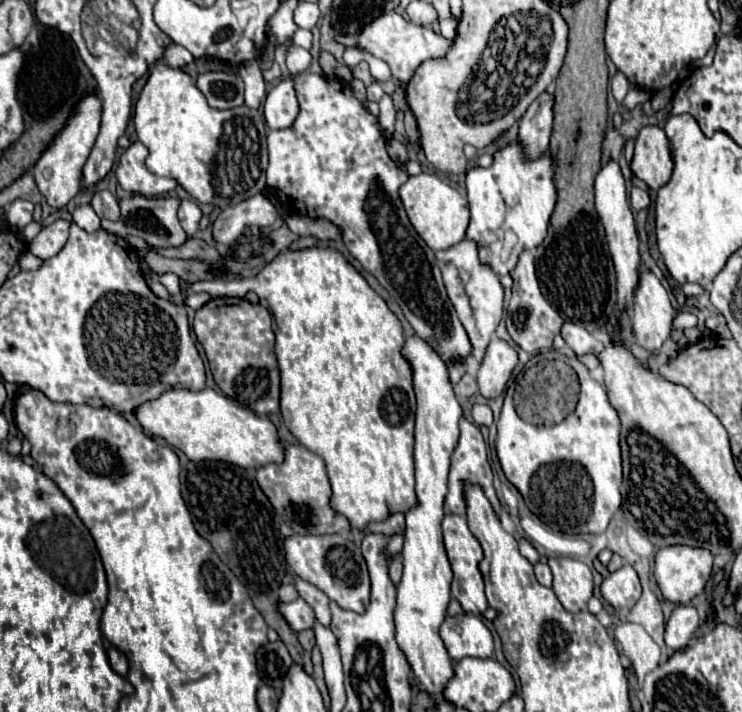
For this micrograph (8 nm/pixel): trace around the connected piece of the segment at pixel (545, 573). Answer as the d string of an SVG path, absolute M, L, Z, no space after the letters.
M538 562L538 564L534 566L534 572L536 572L536 578L538 578L538 582L540 582L542 586L552 586L552 572L550 572L548 564Z

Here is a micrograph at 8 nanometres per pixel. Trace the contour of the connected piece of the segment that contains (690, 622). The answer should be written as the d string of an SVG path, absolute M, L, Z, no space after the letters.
M676 606L666 622L664 630L664 642L670 650L682 652L682 648L688 648L692 636L696 634L700 626L700 612L694 606Z

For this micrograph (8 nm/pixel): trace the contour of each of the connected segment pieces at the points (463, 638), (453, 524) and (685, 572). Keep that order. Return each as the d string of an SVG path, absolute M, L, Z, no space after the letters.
M446 616L440 628L440 636L452 660L462 660L466 656L472 658L490 658L492 656L492 634L486 624L472 616Z
M448 514L442 520L442 532L444 532L444 546L446 546L446 554L454 572L454 590L452 596L462 604L464 612L472 612L476 616L484 614L484 610L488 608L486 596L484 596L484 580L482 580L482 572L480 572L480 560L482 560L482 546L478 542L478 538L468 530L466 526L466 518L458 516L458 514Z
M676 544L670 548L660 548L656 552L654 576L666 600L688 604L692 598L704 592L704 586L712 576L712 564L714 564L714 556L712 552L706 552L706 548L690 548L684 544Z

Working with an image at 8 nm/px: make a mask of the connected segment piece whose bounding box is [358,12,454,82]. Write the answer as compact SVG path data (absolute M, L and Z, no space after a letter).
M390 12L390 14L384 14L384 16L376 18L374 22L370 22L370 24L360 32L358 42L360 42L360 48L364 48L364 50L370 52L372 56L384 60L384 62L390 66L392 74L394 74L398 80L408 82L408 80L414 76L416 68L418 68L422 62L426 62L426 60L430 60L430 58L440 60L442 56L446 56L446 52L450 50L454 38L448 40L448 38L444 38L442 34L434 32L434 30L428 28L428 26L416 26L416 24L404 20L400 14Z

